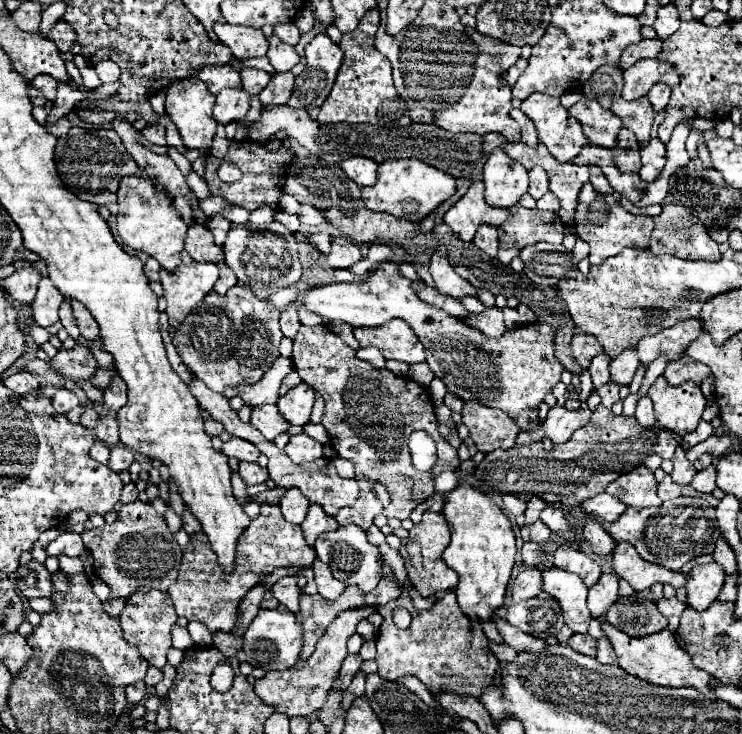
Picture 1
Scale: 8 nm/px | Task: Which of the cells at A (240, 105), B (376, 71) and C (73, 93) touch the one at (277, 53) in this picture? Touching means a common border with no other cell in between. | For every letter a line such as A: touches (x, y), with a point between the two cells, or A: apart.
A: apart
B: apart
C: apart

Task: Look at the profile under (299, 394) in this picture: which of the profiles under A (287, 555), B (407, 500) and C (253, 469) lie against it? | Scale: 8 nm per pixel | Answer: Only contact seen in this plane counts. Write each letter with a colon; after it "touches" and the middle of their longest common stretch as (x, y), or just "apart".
A: apart
B: touches (312, 387)
C: apart

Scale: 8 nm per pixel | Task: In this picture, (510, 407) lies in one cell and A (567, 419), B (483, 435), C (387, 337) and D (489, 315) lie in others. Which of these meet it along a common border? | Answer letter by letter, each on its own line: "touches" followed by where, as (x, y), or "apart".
A: touches (531, 430)
B: touches (495, 408)
C: touches (406, 324)
D: touches (481, 331)

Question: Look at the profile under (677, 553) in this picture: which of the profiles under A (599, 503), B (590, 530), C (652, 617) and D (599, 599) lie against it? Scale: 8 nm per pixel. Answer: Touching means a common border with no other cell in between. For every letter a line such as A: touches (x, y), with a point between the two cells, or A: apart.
A: touches (617, 518)
B: touches (610, 534)
C: apart
D: apart

